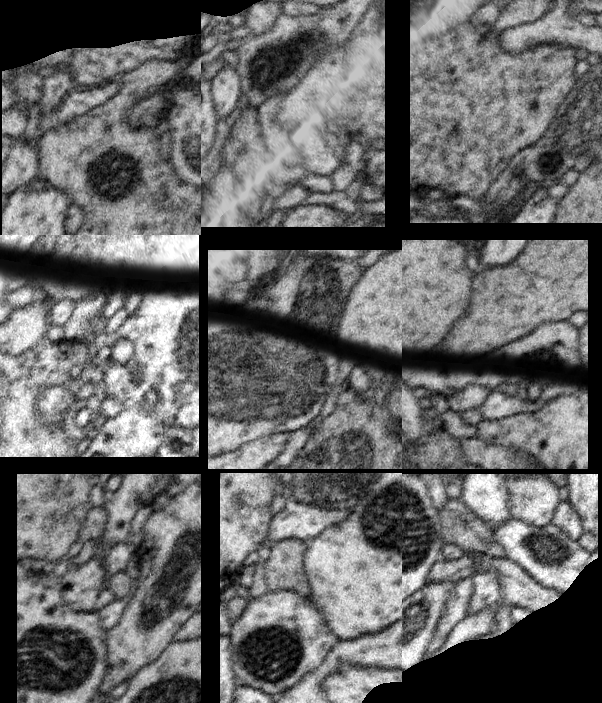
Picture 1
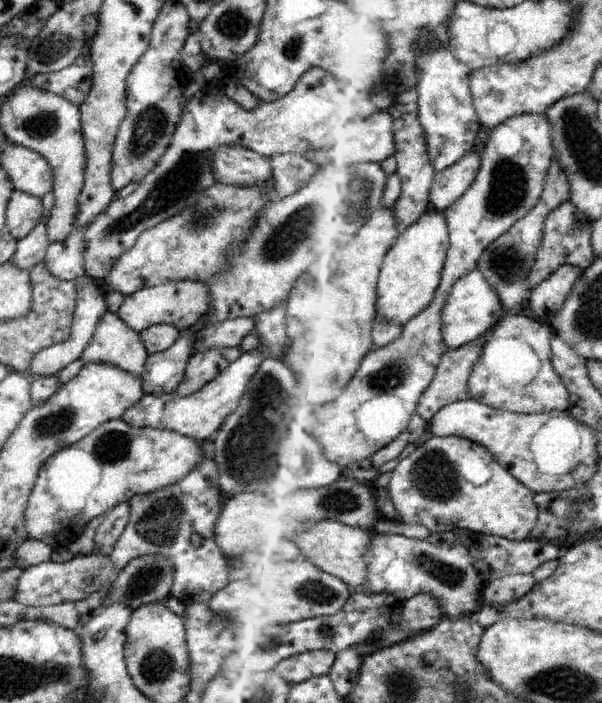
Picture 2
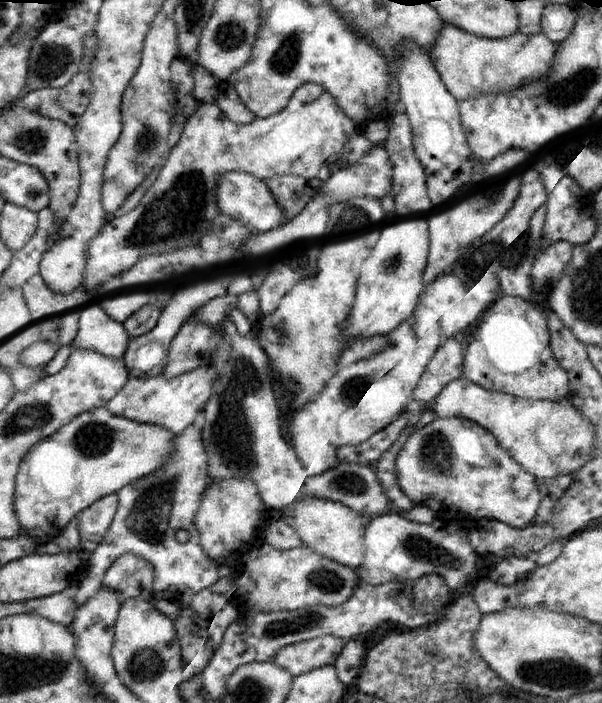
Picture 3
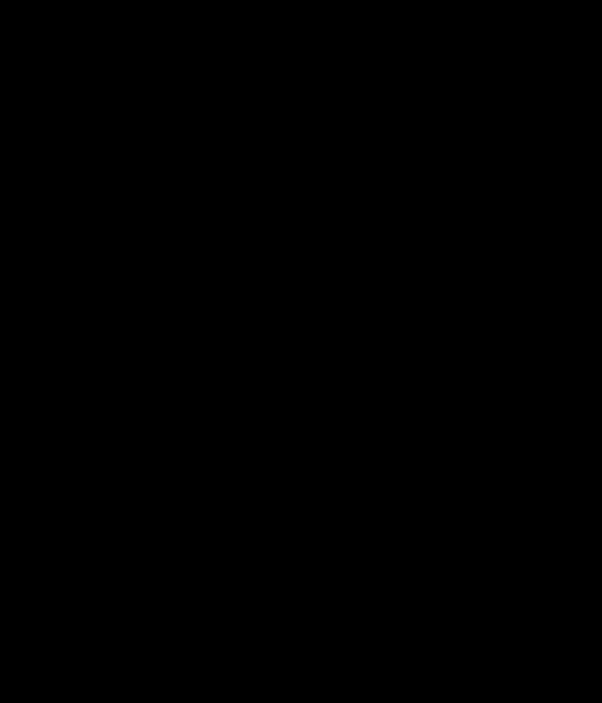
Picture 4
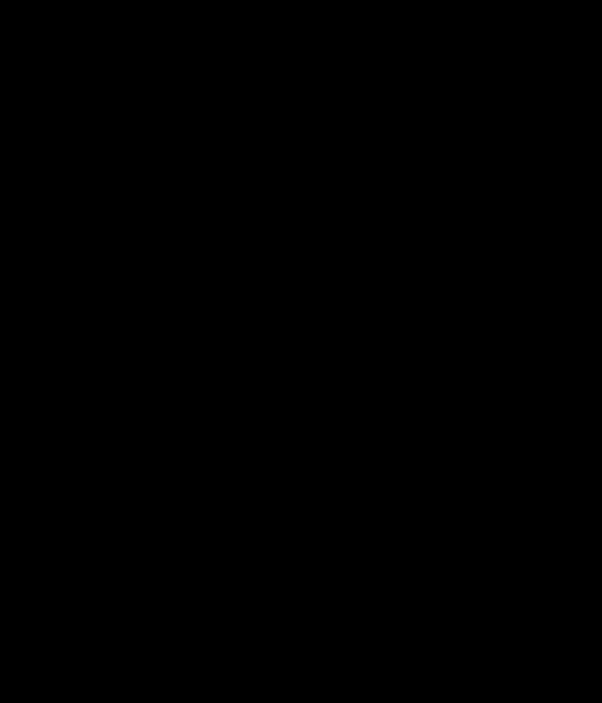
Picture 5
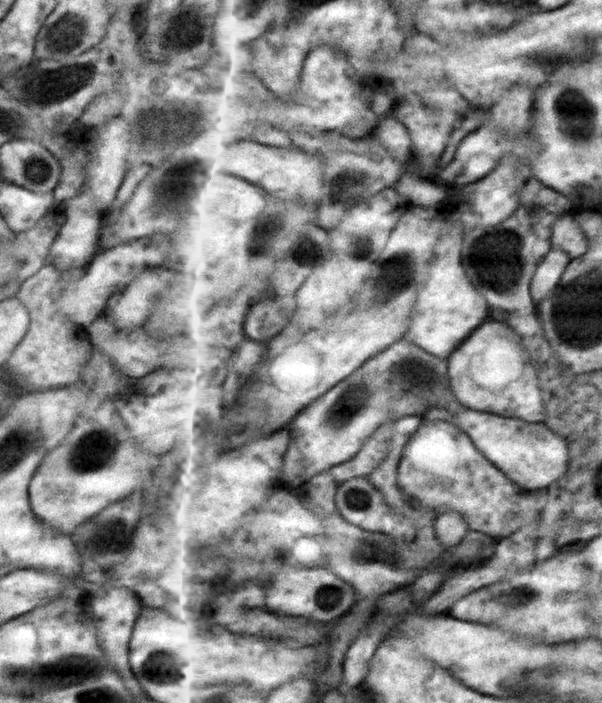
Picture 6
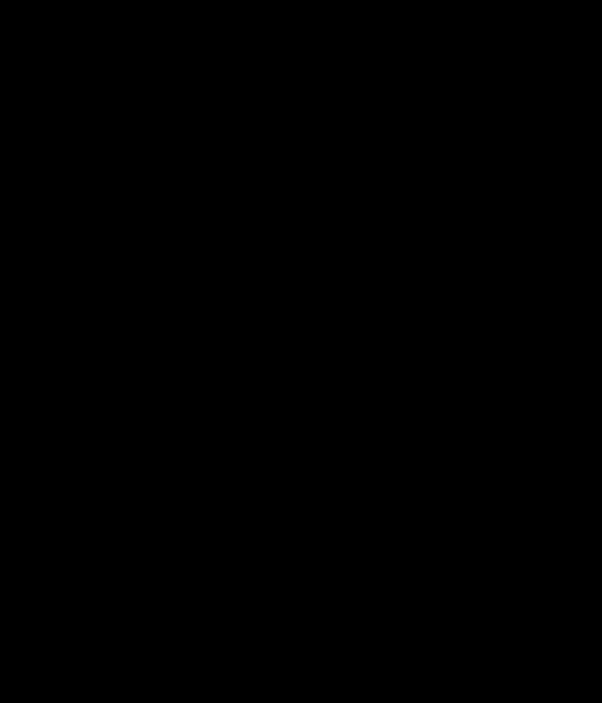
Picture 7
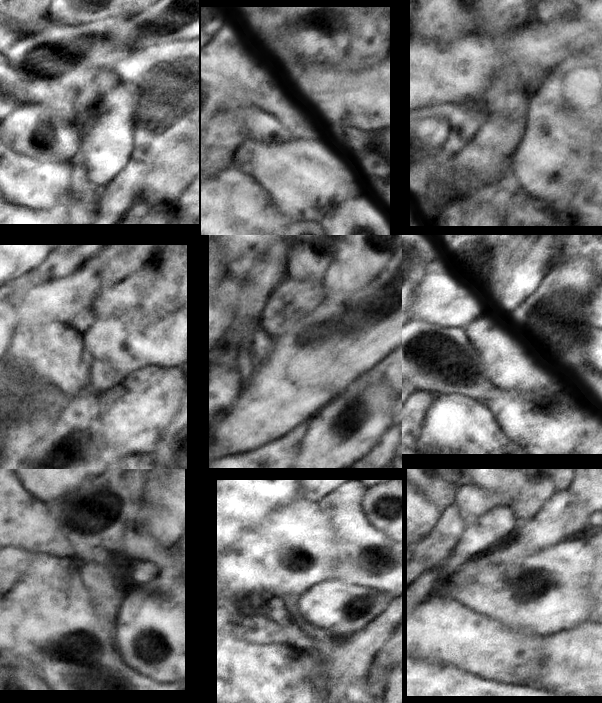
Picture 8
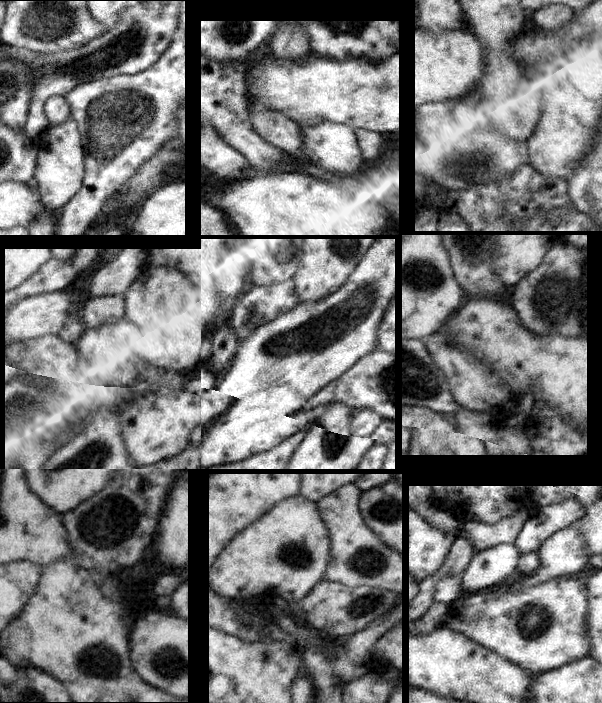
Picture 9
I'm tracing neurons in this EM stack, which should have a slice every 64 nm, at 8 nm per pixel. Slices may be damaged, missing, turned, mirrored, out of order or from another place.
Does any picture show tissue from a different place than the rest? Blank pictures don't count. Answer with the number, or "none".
1

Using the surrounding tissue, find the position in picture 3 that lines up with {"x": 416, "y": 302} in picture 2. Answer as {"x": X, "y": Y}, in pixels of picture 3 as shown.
{"x": 399, "y": 308}

